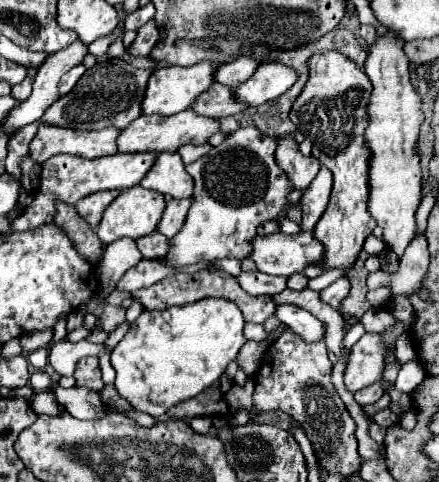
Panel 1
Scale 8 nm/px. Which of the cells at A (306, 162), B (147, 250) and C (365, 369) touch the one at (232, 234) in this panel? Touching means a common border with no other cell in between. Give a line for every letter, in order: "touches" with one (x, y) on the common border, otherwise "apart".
A: touches (280, 167)
B: touches (169, 248)
C: apart

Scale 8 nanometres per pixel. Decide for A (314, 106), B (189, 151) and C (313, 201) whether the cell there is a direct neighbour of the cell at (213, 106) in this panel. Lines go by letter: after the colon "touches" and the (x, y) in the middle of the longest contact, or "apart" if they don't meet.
A: apart
B: apart
C: apart

